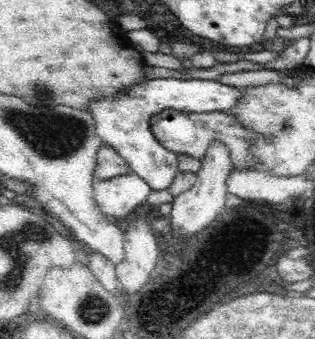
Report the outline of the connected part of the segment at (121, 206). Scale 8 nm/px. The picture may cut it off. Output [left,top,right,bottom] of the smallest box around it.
[93,170,150,218]

